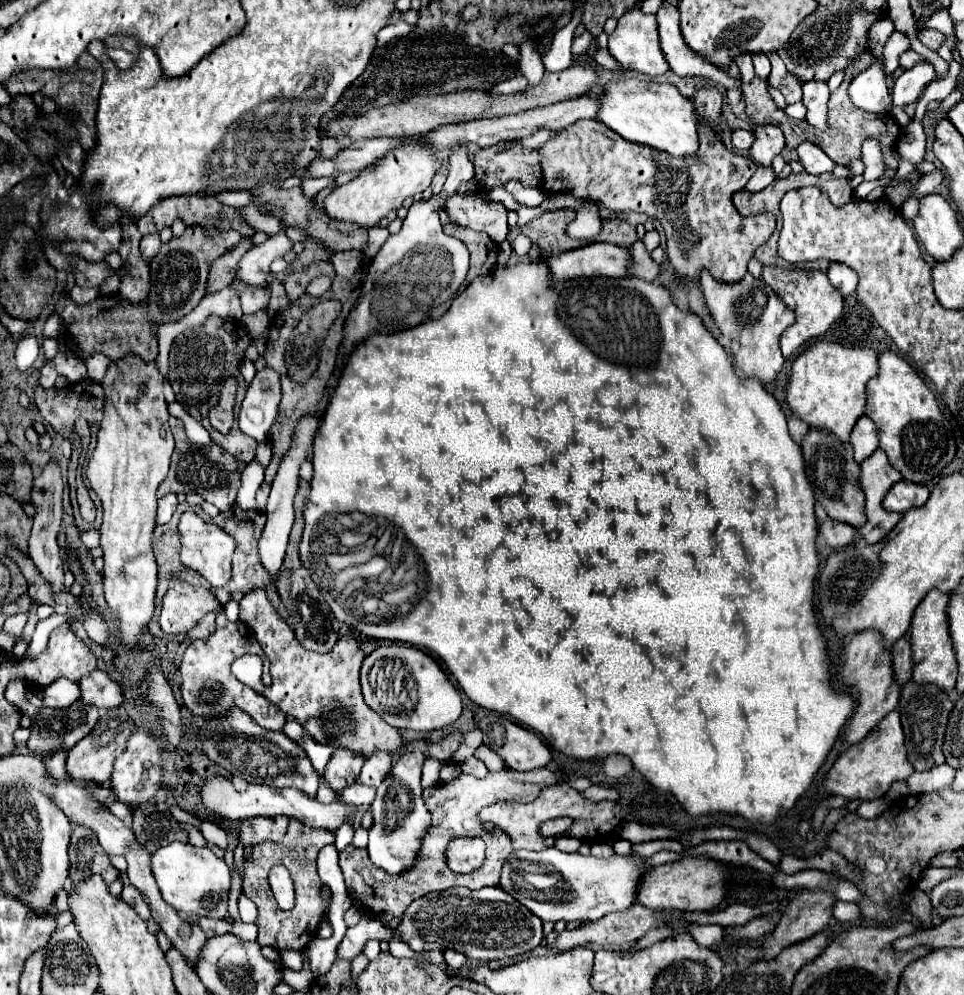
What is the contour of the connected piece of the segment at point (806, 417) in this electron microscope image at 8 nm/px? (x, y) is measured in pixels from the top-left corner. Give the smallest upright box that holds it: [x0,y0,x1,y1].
[787,341,877,443]

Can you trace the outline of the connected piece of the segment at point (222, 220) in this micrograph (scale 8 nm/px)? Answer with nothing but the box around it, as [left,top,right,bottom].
[137,195,255,237]

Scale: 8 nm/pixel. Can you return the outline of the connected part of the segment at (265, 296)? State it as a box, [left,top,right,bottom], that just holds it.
[231,281,271,313]

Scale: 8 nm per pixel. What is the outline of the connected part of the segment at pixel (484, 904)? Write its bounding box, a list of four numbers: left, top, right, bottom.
[397,887,543,961]

